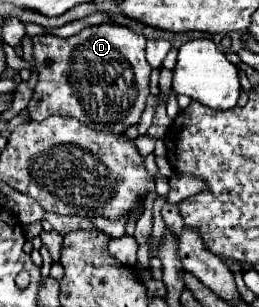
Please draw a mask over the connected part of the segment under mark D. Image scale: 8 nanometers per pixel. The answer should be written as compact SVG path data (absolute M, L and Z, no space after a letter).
M99 24L81 30L69 38L57 38L51 34L33 38L33 60L39 74L35 94L27 106L29 120L41 122L47 116L71 116L81 120L85 126L101 132L123 134L135 126L147 106L149 96L149 64L145 60L145 36L131 32L129 28L115 24Z

